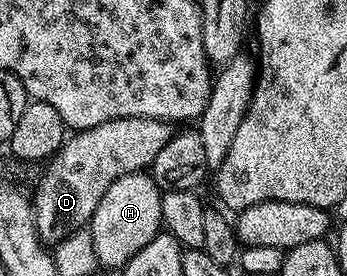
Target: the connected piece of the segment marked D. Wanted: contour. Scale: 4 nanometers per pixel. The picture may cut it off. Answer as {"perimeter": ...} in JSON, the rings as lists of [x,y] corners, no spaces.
{"perimeter":[[[123,117],[70,134],[61,150],[44,164],[45,172],[37,183],[37,192],[31,195],[38,236],[46,244],[56,245],[65,236],[82,230],[112,183],[119,181],[119,177],[152,168],[159,149],[175,135],[169,127],[172,126],[163,119]]]}

